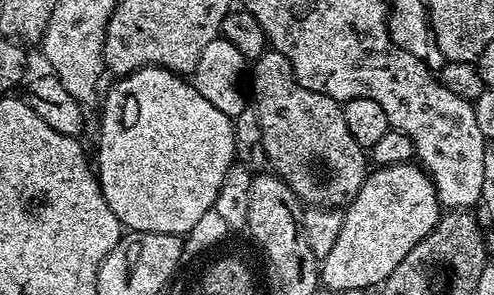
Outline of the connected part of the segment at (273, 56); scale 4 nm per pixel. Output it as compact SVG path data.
M267 49L260 55L259 58L252 60L251 75L253 71L253 99L251 95L251 103L259 117L259 125L263 133L263 149L265 150L265 159L270 163L272 170L278 177L284 181L297 198L301 200L306 208L344 208L346 205L353 202L353 198L359 193L359 189L365 184L365 177L367 174L366 152L355 141L355 137L351 137L351 129L347 129L347 117L345 116L345 108L340 102L331 97L327 97L323 93L319 93L315 89L307 89L307 85L303 85L297 79L297 75L293 72L291 61L287 61L287 57L283 57L283 53Z

